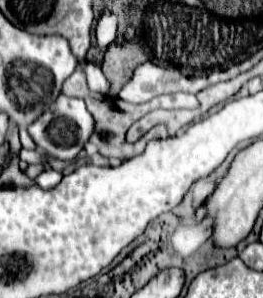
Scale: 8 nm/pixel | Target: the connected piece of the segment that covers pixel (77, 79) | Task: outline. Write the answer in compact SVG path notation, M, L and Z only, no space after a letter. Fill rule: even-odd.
M78 67L76 71L64 82L64 88L62 92L66 92L68 96L78 96L86 102L90 114L94 116L94 132L90 136L90 142L96 144L98 152L106 158L118 158L118 160L128 160L132 156L138 156L144 152L146 144L154 138L168 138L168 130L164 124L158 124L154 126L146 136L142 136L136 144L130 144L126 142L126 130L136 122L140 120L144 114L148 114L150 110L154 108L164 108L164 110L176 110L176 108L200 108L200 102L194 94L166 94L166 96L158 96L146 104L128 104L128 102L122 102L120 98L106 98L106 96L100 96L100 94L92 94L88 88L86 88L86 75L81 67Z

